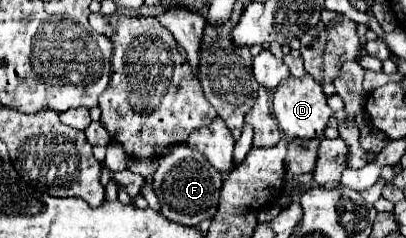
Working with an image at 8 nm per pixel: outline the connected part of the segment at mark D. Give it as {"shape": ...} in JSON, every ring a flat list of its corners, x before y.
{"shape":[[292,75,286,77,276,87,272,95,272,105,274,105,274,117,278,121,280,131,292,139,322,139,328,119,332,117,332,109,326,103,322,85,316,83,310,75,304,75,302,79,296,79]]}

